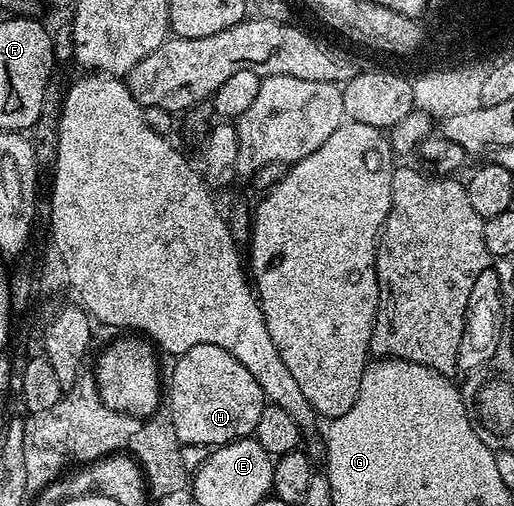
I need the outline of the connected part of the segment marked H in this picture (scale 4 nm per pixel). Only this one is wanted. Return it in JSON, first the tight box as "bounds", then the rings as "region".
{"bounds":[167,345,267,449],"region":[[[195,345],[195,349],[187,349],[187,353],[176,356],[174,363],[177,364],[174,365],[173,376],[169,379],[169,410],[167,410],[167,415],[172,420],[174,431],[181,444],[203,445],[212,449],[222,447],[224,443],[230,443],[236,439],[250,438],[256,432],[259,425],[259,413],[263,413],[263,409],[267,406],[265,394],[259,381],[255,381],[255,377],[251,377],[251,373],[247,373],[247,369],[243,369],[243,365],[239,365],[239,361],[235,361],[235,357],[231,357],[231,353],[227,353],[227,349],[219,349],[219,345]]]}

